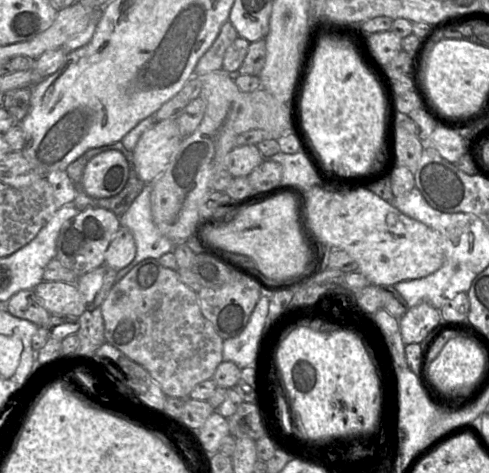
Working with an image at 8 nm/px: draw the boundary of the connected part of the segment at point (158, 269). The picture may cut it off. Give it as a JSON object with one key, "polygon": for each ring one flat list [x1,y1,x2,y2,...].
{"polygon":[[148,258,116,281,100,305,105,341,135,363,141,365,167,397,188,398,193,388,212,379,223,361,223,339,199,307,197,293,186,286,176,270,164,267,158,259]]}

